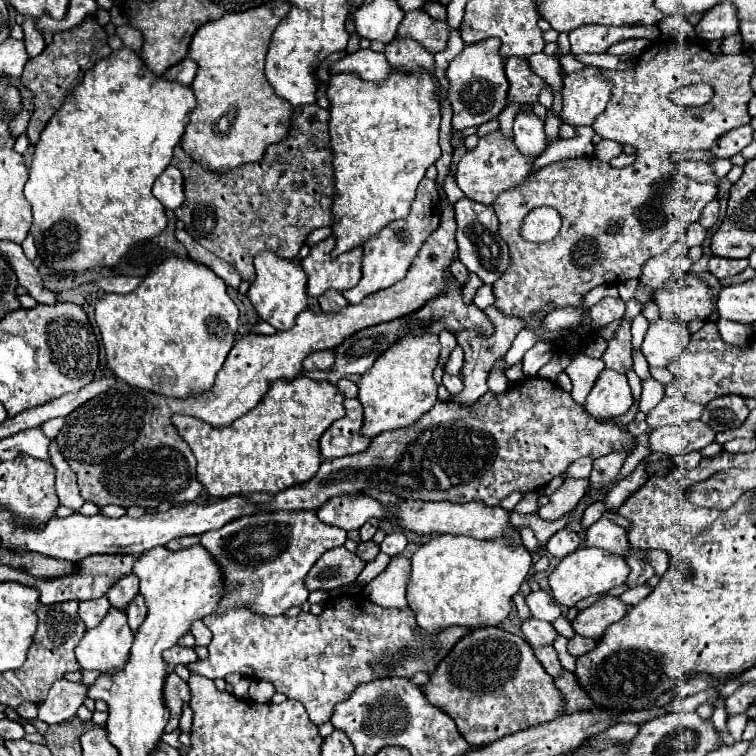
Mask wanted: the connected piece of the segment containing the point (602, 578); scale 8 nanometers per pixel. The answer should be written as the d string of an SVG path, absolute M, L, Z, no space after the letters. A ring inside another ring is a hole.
M581 547L575 553L571 553L567 559L559 561L559 565L549 575L549 585L551 585L555 601L559 601L565 607L573 607L589 595L607 593L609 589L623 585L627 575L629 575L629 567L623 557L597 547Z

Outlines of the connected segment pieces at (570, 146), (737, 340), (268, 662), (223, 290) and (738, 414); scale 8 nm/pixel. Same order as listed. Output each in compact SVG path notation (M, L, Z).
M577 127L575 139L561 139L557 143L551 143L549 149L535 161L535 167L541 169L545 165L551 165L553 161L565 159L565 157L591 157L593 155L593 143L589 141L593 131L589 127Z
M719 319L717 325L719 325L719 331L721 331L723 341L729 343L729 345L743 347L753 337L751 325L741 325L741 323L735 323L735 321L729 321L729 319Z
M361 595L335 597L321 615L267 617L245 605L225 613L211 613L203 617L203 623L213 633L209 657L189 663L189 673L207 679L241 673L249 679L271 681L287 699L301 701L315 725L329 721L335 705L347 701L359 683L385 677L411 677L419 671L433 673L455 643L471 633L469 627L459 625L429 633L415 623L409 607L385 609Z
M167 257L161 265L155 267L155 271L151 271L135 291L127 293L127 295L115 295L115 293L103 293L101 299L97 301L95 307L95 321L101 329L101 337L105 343L105 351L107 351L107 365L111 367L111 371L115 373L115 377L123 379L125 383L133 385L133 387L143 387L147 391L155 391L159 395L167 395L167 397L189 397L191 393L201 393L213 387L215 375L221 369L227 353L231 351L233 343L235 343L235 335L237 335L237 327L239 327L239 311L237 305L229 299L227 295L227 285L225 281L215 275L207 265L197 263L193 259L183 259L183 257Z
M725 395L725 397L713 399L703 409L701 421L719 433L719 431L741 427L747 415L749 415L749 409L743 399L739 399L737 395Z

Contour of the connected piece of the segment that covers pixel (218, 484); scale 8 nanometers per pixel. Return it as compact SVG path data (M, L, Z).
M297 375L291 381L273 381L259 405L227 427L209 427L209 423L197 417L179 413L171 415L171 423L197 457L197 479L209 495L275 495L315 477L321 463L319 437L333 421L345 415L343 399L345 397L339 393L337 385Z

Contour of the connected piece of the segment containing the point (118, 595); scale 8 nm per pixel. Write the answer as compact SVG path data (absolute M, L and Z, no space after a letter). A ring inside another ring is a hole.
M131 573L131 575L125 575L119 583L115 583L113 589L107 591L107 599L115 609L125 611L137 593L139 593L139 579L135 579L135 573Z

